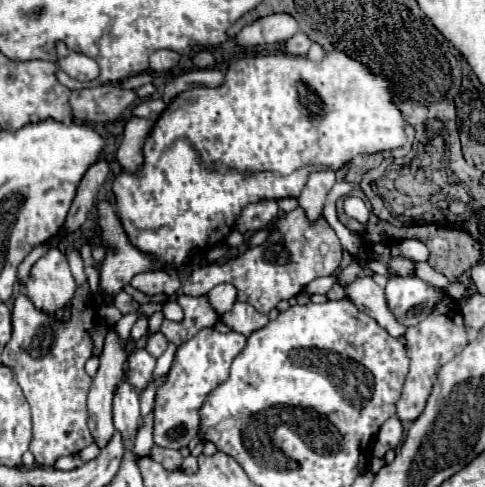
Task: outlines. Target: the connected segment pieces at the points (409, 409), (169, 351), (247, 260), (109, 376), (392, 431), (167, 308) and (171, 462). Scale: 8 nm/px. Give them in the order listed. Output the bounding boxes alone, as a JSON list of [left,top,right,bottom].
[[396,298,468,422],[153,342,176,378],[182,208,342,314],[88,326,126,448],[374,416,404,450],[162,298,184,322],[150,446,182,470]]

